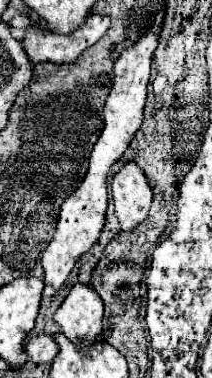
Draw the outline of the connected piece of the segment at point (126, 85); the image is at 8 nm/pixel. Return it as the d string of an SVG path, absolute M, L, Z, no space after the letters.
M153 23L137 39L137 43L123 49L117 61L113 63L113 85L111 85L111 91L103 107L103 131L89 155L89 167L87 167L85 179L71 193L71 197L65 199L65 203L61 205L55 235L41 257L43 269L45 269L45 277L43 277L43 283L45 283L43 295L45 297L55 295L55 291L59 291L59 287L67 281L75 261L85 251L89 251L101 235L101 229L105 225L105 211L107 211L107 175L111 171L111 165L123 157L133 135L137 133L137 129L143 123L143 107L145 107L145 97L147 97L151 61L159 45L159 37L161 37L161 25Z

